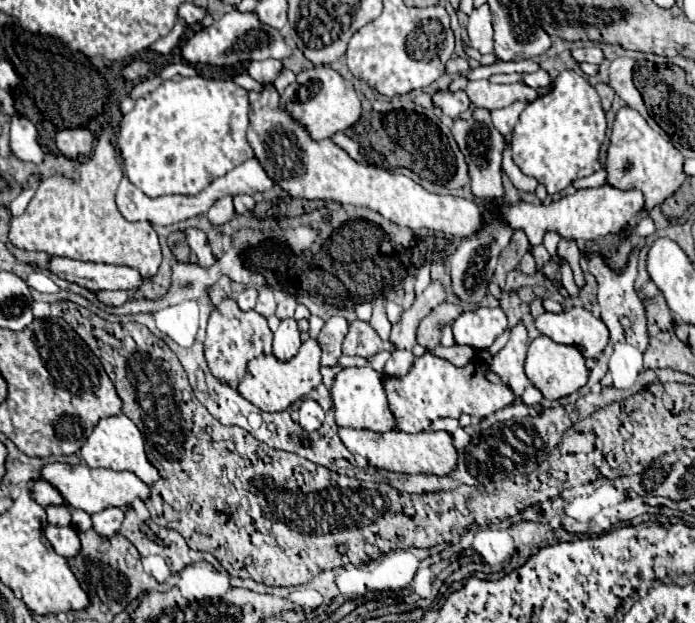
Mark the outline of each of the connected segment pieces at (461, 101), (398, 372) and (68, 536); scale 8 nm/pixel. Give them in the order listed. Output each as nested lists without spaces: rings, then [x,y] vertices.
[[[435,90],[433,92],[433,102],[443,110],[445,116],[449,118],[457,118],[461,112],[465,112],[471,104],[471,100],[467,98],[467,94],[461,90],[461,92],[455,92],[451,94],[449,90]]]
[[[393,350],[391,358],[387,360],[385,368],[383,368],[383,376],[389,378],[401,378],[405,374],[409,374],[409,370],[413,368],[415,356],[409,350]]]
[[[49,524],[45,528],[45,536],[51,542],[51,546],[55,548],[55,552],[65,556],[65,558],[75,558],[81,552],[79,536],[77,536],[75,528],[71,528],[71,526],[59,528],[59,526],[51,526]]]

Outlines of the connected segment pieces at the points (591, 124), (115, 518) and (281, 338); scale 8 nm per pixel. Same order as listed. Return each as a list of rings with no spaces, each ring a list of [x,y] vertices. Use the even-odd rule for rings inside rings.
[[[565,70],[557,78],[557,86],[537,100],[529,102],[513,130],[511,152],[513,162],[523,174],[543,182],[549,194],[557,194],[571,186],[573,180],[599,170],[599,148],[605,140],[605,112],[599,94],[585,76]]]
[[[105,508],[97,514],[91,516],[93,520],[93,530],[99,534],[99,536],[105,536],[105,538],[111,538],[119,532],[121,528],[121,522],[123,522],[123,510],[121,508]]]
[[[293,318],[283,320],[277,332],[273,334],[273,356],[277,360],[287,362],[289,358],[293,358],[293,354],[297,354],[299,348],[301,348],[301,340],[299,340],[297,322]]]

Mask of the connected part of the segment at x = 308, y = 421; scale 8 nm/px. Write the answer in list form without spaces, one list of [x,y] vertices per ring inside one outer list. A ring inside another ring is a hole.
[[[303,400],[299,404],[299,424],[303,430],[307,430],[307,432],[317,430],[321,426],[323,418],[325,418],[325,412],[315,400]]]

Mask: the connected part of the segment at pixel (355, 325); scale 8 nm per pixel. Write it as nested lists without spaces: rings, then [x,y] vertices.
[[[355,320],[349,324],[349,332],[343,342],[343,354],[371,358],[381,350],[385,350],[383,340],[377,336],[377,332],[367,322]]]

